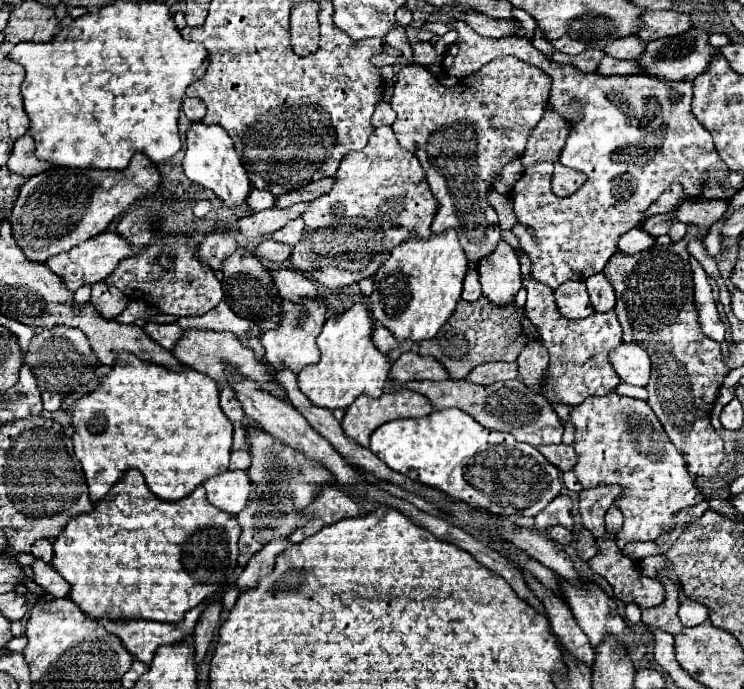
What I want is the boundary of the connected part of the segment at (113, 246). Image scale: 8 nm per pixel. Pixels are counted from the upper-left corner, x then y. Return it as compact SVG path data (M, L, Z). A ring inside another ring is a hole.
M106 231L106 233L100 233L100 235L80 243L78 247L74 247L68 253L60 253L60 255L56 255L52 259L46 259L46 267L50 267L50 271L54 271L58 277L62 277L68 289L76 291L82 285L98 283L98 281L106 279L116 269L120 259L130 257L134 253L136 253L136 247L132 247L126 239L122 239L118 233L108 233Z

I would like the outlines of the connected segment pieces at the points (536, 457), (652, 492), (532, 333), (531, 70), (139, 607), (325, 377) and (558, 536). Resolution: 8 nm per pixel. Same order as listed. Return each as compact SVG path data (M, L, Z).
M460 409L434 411L420 419L396 419L380 425L370 437L370 451L376 453L392 471L410 477L428 487L436 487L446 495L476 505L488 513L510 517L510 515L538 515L560 491L562 481L558 469L546 461L546 457L528 443L518 443L508 433L492 431L476 423L468 413Z
M610 393L608 397L590 397L582 405L574 407L570 411L570 423L576 431L576 443L574 451L578 455L578 463L574 465L574 473L584 489L598 487L598 485L622 485L622 495L616 497L614 505L624 515L624 525L620 533L616 535L618 547L622 549L630 541L654 541L658 539L668 525L674 521L676 511L680 511L686 505L700 503L704 497L700 495L696 487L694 475L688 473L686 461L680 455L680 451L672 445L666 431L662 429L662 423L654 415L654 411L648 407L646 401L622 397L618 393Z
M480 297L474 303L462 301L456 305L452 319L440 327L440 331L418 345L418 355L434 357L448 371L450 379L464 379L476 365L488 361L516 361L522 347L538 339L538 329L532 327L524 309L516 309L514 303L508 307L494 307L488 299Z
M498 57L488 65L484 65L480 71L472 73L470 77L460 79L460 83L452 89L442 87L438 79L420 65L402 67L398 75L394 97L390 103L392 109L398 113L398 119L394 121L392 129L396 133L398 143L408 151L412 151L422 163L430 189L440 203L440 209L432 223L432 233L442 233L452 227L458 233L460 245L470 261L480 261L482 257L488 257L500 243L498 215L488 205L486 193L492 189L494 175L506 163L514 161L520 151L524 151L532 129L546 111L548 95L550 95L548 75L544 75L540 69L528 63L522 63L516 57Z
M128 469L124 473L124 477L114 483L110 487L110 491L98 501L94 503L92 511L88 513L80 513L76 517L72 517L66 527L62 529L62 533L56 537L54 541L54 559L52 559L52 567L70 583L70 599L90 617L104 617L110 615L112 619L152 619L152 621L164 621L164 623L178 623L186 611L190 611L192 607L196 607L198 603L202 603L206 597L210 597L212 593L220 593L226 589L228 585L228 571L230 571L230 583L234 583L234 569L236 569L236 559L238 559L238 535L240 535L240 523L234 515L220 511L218 507L210 505L206 499L206 491L202 487L196 487L192 493L188 493L186 499L178 499L178 501L164 501L160 497L156 497L148 485L144 483L144 477L138 469Z
M354 303L348 311L340 315L332 315L322 333L318 335L318 347L322 351L322 359L316 365L308 365L298 373L300 391L318 407L346 409L358 395L380 397L384 383L390 371L390 357L382 353L372 343L374 323L364 303Z
M556 525L556 527L548 529L548 537L554 539L556 543L560 543L560 545L568 545L572 541L572 533L562 525Z

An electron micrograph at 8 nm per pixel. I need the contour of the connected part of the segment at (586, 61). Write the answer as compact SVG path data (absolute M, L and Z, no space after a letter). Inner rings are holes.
M588 49L588 51L580 53L580 55L564 55L564 53L556 51L556 53L552 55L552 61L554 61L554 63L572 65L572 67L584 71L584 73L594 73L602 57L604 57L604 53L602 53L602 51L596 51L596 49Z

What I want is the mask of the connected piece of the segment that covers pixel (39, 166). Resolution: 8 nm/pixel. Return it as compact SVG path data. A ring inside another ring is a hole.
M28 133L14 143L14 151L12 151L10 159L8 159L8 169L12 173L32 177L32 175L38 175L40 171L48 171L50 167L54 167L54 165L44 163L42 159L36 159L36 155L34 155L34 139Z

